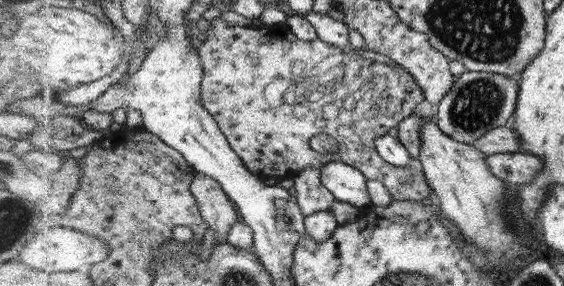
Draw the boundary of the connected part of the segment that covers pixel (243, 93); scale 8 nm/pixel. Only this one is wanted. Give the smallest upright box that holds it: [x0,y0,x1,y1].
[199,16,434,202]

